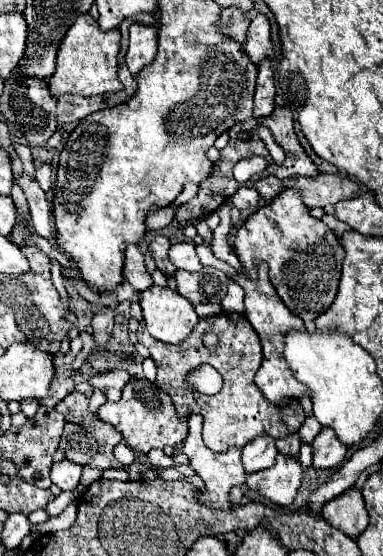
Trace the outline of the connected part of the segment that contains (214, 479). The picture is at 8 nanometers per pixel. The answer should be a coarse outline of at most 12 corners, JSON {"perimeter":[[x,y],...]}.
{"perimeter":[[202,416],[188,418],[184,454],[204,480],[198,500],[230,510],[244,486],[240,450],[224,454],[202,442]]}

